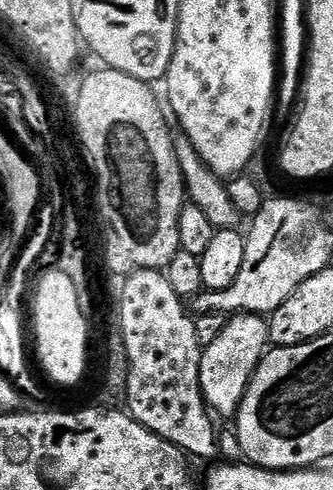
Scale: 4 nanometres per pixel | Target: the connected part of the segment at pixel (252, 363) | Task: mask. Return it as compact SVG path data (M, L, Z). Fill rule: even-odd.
M237 313L228 317L222 335L214 343L203 346L200 355L200 390L204 403L217 418L235 418L240 401L246 395L254 371L269 348L268 323L258 313Z

